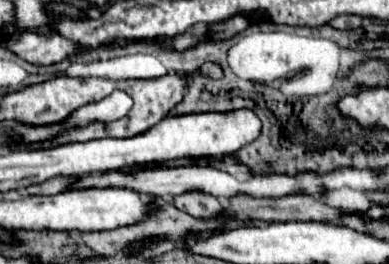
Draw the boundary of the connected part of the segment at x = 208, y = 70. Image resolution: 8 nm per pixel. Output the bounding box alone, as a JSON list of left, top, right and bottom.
[199,63,223,79]

